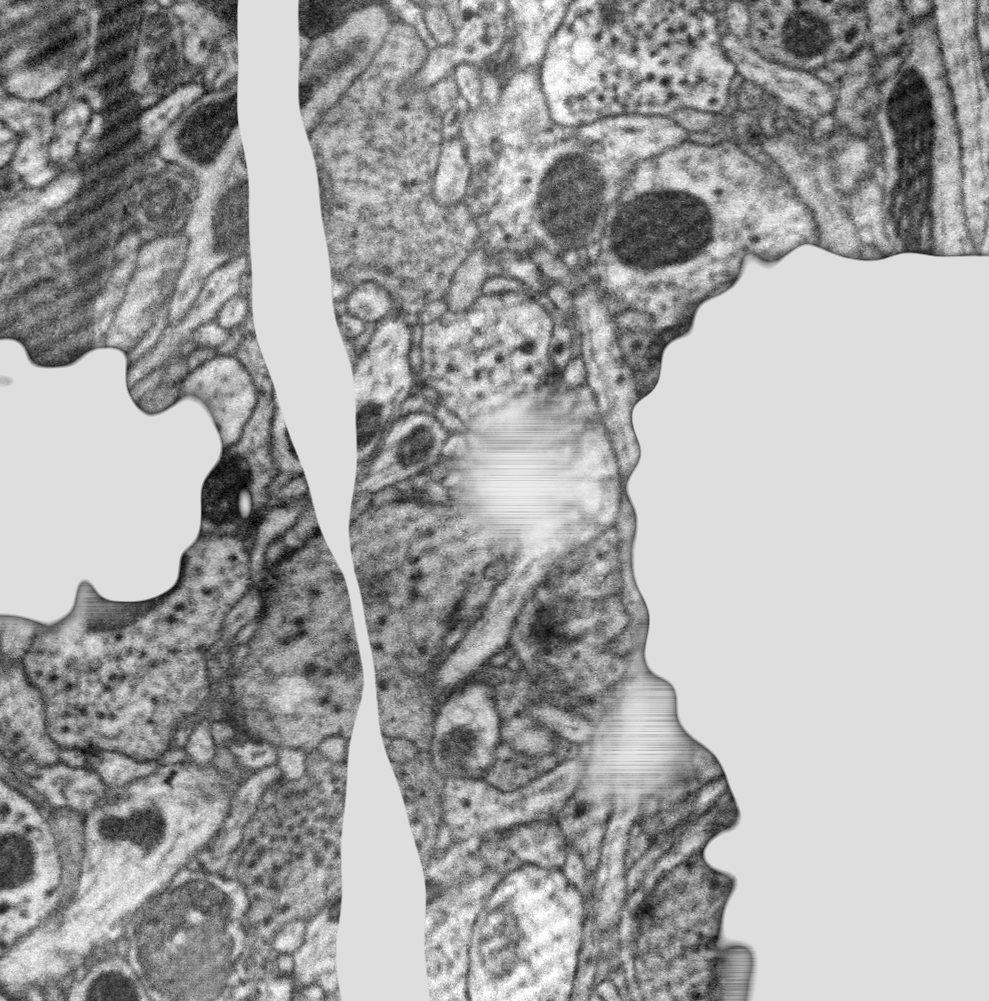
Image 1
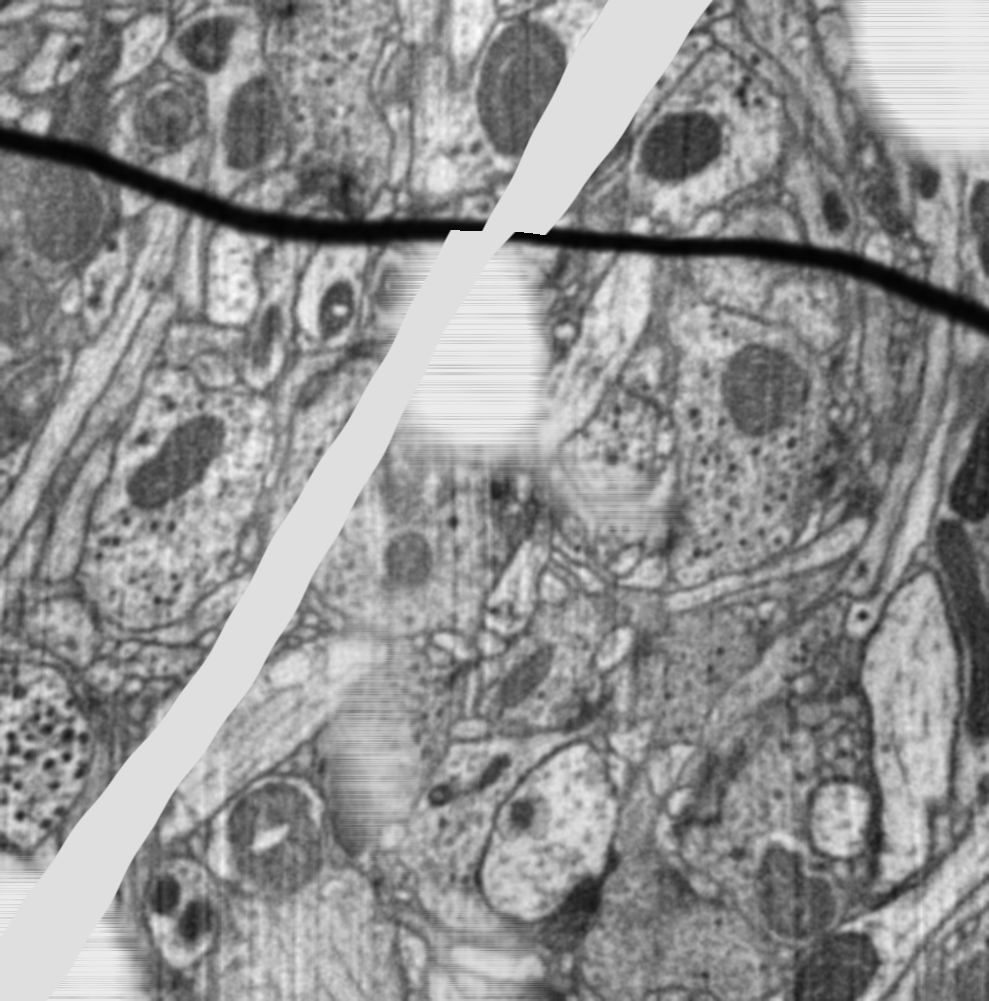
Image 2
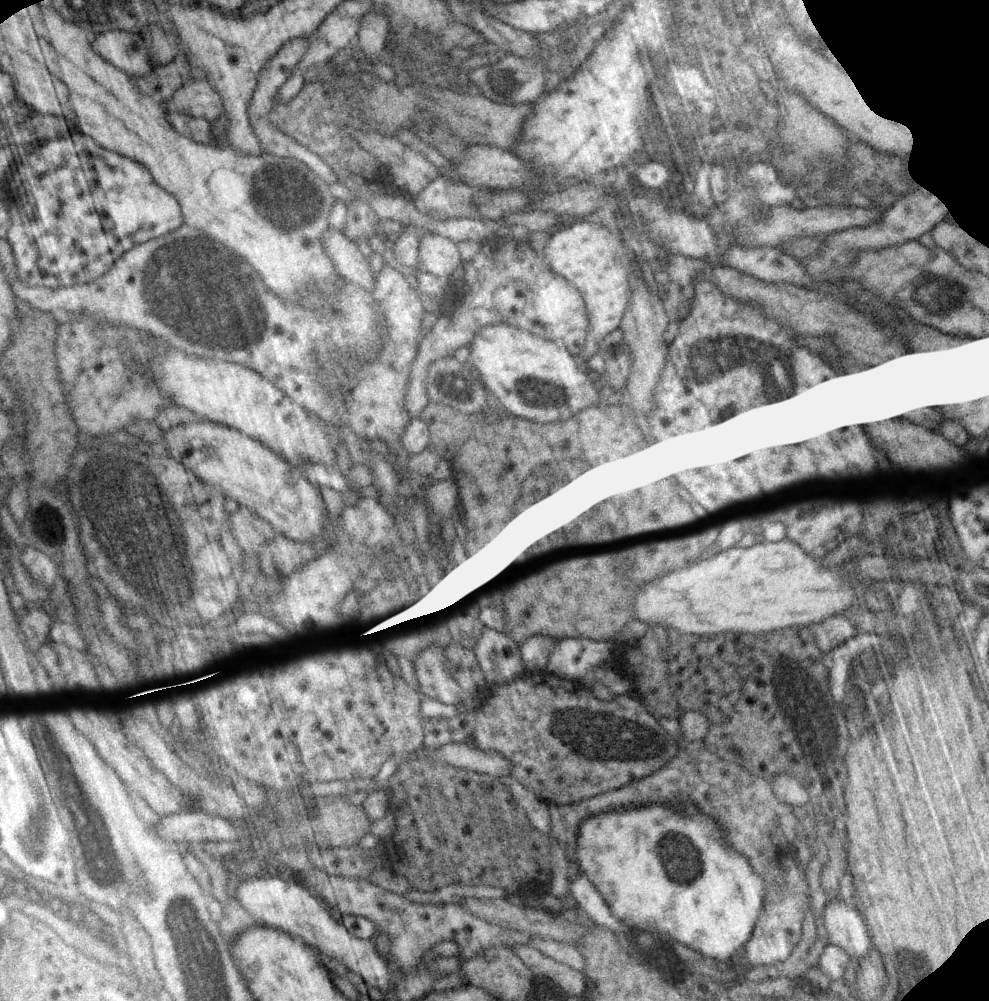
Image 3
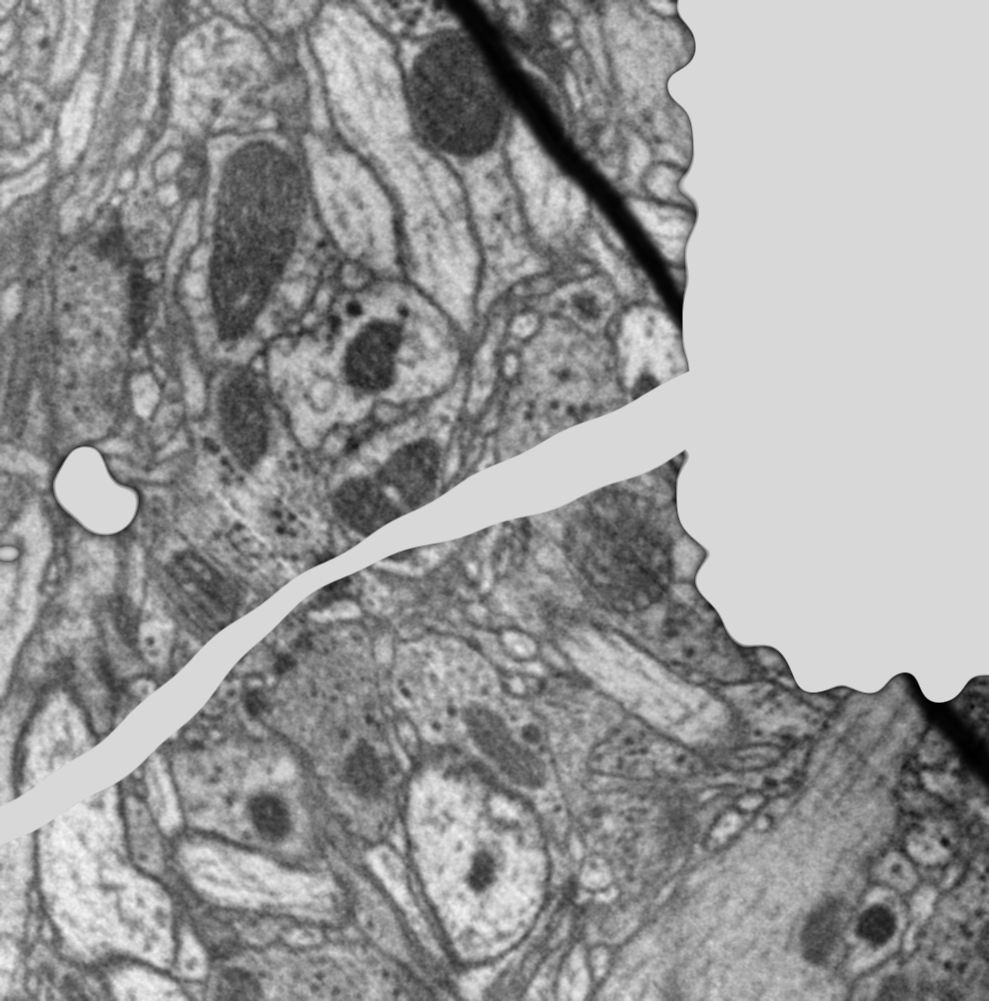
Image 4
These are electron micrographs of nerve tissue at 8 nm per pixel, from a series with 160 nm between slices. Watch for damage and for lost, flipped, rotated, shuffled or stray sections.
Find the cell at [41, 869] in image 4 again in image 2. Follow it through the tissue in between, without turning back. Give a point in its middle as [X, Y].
[909, 674]

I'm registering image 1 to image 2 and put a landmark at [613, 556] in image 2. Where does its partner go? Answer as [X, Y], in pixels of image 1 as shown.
[593, 674]

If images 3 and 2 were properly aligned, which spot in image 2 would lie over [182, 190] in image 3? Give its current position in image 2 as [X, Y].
[479, 0]

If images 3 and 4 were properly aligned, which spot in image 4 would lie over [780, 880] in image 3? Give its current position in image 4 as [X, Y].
[542, 938]

